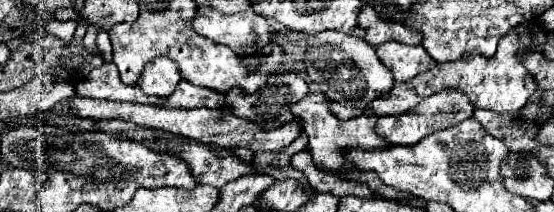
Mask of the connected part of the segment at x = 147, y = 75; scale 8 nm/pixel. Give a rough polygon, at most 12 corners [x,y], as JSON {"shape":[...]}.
{"shape":[[165,56],[145,64],[139,86],[145,94],[167,96],[181,74]]}

